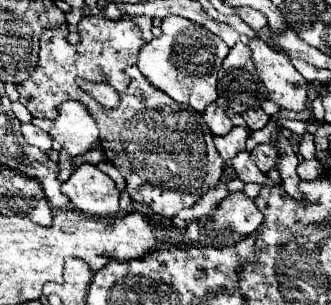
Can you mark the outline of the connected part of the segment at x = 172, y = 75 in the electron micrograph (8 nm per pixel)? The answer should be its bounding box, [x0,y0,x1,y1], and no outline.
[138,17,228,113]

